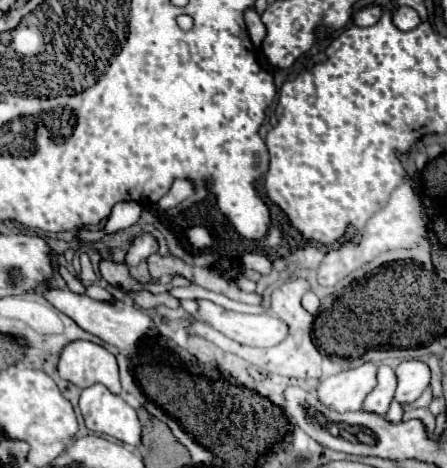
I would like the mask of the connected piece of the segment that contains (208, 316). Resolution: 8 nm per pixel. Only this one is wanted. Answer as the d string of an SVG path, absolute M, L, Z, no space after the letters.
M196 299L198 317L226 337L254 347L272 347L286 337L286 325L272 315L246 315L222 309L220 305Z

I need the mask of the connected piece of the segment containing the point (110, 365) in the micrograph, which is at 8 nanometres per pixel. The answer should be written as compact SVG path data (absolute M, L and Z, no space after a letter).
M74 341L60 353L58 373L62 379L86 389L94 383L106 385L112 393L120 393L116 357L104 347L90 341Z

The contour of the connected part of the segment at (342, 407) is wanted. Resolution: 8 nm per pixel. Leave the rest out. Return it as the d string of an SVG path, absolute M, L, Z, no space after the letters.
M366 363L362 367L342 369L326 377L316 391L320 403L338 413L346 413L358 411L374 385L376 385L376 365Z

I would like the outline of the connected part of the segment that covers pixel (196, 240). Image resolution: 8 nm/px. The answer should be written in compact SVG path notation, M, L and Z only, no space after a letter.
M192 227L192 229L188 229L186 235L188 235L188 241L198 249L208 247L212 243L212 235L210 235L210 231L206 227Z

